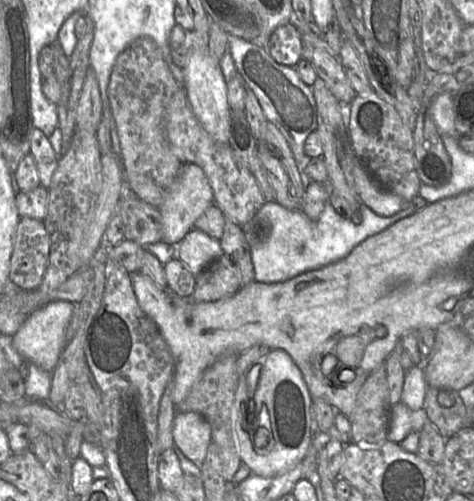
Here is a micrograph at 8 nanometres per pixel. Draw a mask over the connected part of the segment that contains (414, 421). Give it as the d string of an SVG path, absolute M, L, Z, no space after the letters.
M400 402L393 406L390 412L388 439L400 444L411 432L421 432L428 425L432 425L424 408L412 410Z

